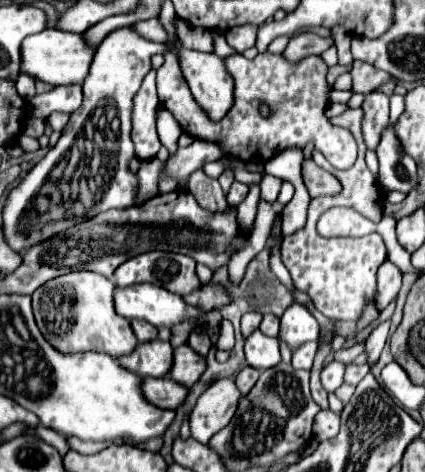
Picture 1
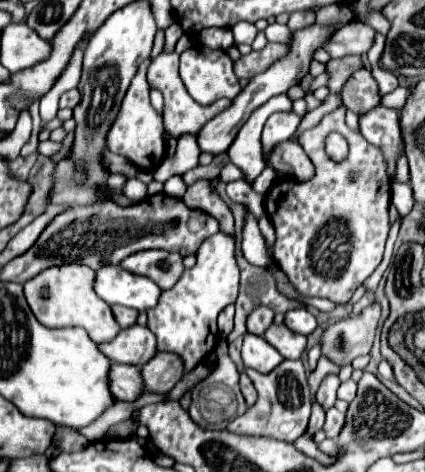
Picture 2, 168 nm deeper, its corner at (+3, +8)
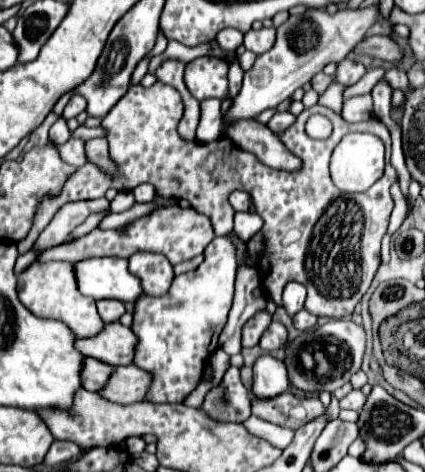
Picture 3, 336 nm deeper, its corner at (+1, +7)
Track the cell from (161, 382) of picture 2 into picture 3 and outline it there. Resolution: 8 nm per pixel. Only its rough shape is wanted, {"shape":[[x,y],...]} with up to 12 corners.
{"shape":[[135,365],[115,367],[99,391],[107,401],[143,401],[151,375]]}

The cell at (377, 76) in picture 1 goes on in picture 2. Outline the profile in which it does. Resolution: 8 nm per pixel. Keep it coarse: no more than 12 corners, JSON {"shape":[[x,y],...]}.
{"shape":[[345,56],[327,62],[331,80],[327,88],[339,92],[357,68],[361,56]]}

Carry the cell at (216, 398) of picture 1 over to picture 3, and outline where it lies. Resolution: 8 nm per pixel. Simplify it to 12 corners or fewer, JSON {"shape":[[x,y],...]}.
{"shape":[[237,367],[201,409],[217,421],[243,423],[251,397]]}

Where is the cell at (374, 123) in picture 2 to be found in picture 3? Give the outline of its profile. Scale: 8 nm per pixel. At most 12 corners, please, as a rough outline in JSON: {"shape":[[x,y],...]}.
{"shape":[[371,95],[345,99],[341,117],[347,123],[375,117]]}

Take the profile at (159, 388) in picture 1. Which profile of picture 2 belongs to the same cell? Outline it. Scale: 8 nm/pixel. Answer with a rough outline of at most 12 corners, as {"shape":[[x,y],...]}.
{"shape":[[113,364],[109,386],[117,400],[137,400],[141,370]]}

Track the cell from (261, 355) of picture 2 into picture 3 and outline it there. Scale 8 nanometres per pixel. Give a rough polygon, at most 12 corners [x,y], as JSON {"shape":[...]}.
{"shape":[[271,355],[253,365],[251,393],[271,399],[289,389],[283,361]]}

